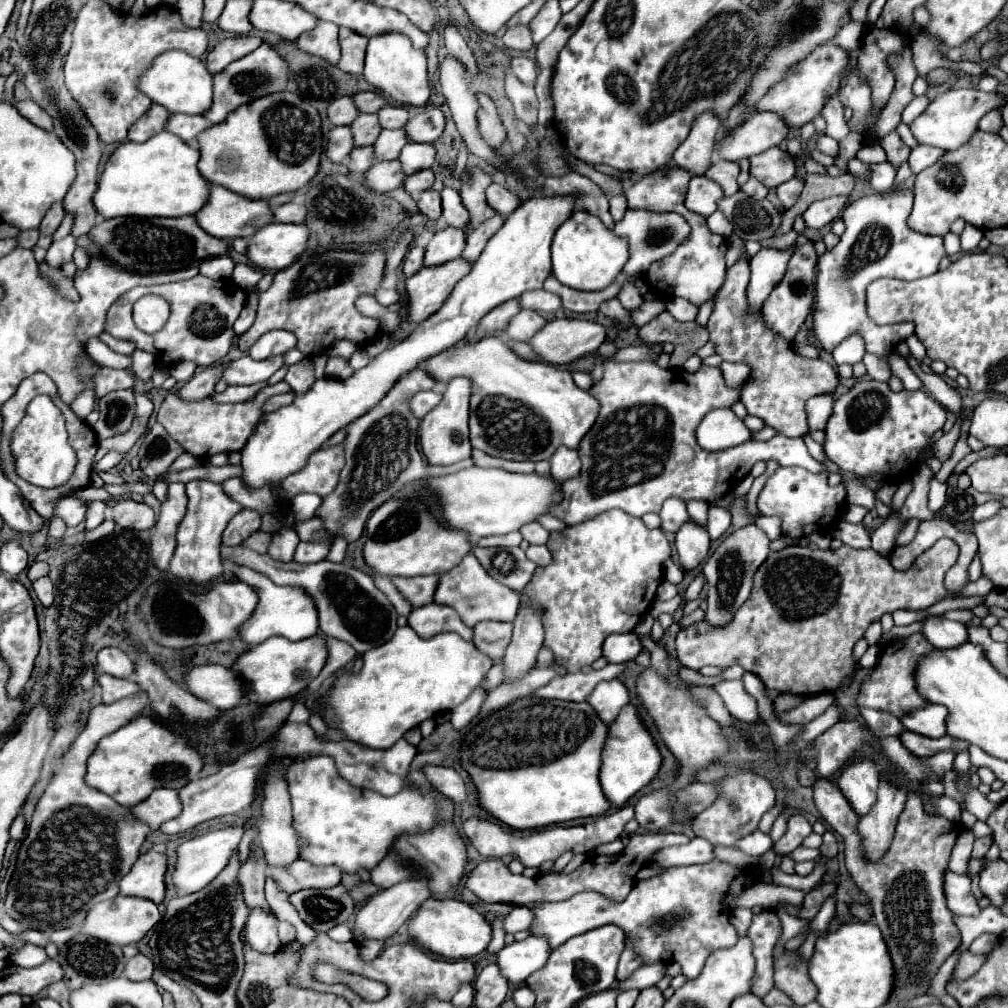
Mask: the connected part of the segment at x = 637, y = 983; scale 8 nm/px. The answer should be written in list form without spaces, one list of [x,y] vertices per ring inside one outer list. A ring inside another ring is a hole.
[[[663,962],[647,964],[647,966],[639,968],[639,972],[633,972],[633,974],[625,980],[625,984],[615,984],[613,988],[615,988],[615,990],[629,990],[629,988],[643,990],[643,988],[655,986],[655,984],[665,976],[665,968],[667,968],[667,964],[663,964]]]

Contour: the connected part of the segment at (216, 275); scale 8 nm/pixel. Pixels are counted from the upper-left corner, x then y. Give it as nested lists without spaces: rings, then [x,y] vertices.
[[[225,254],[225,256],[215,256],[215,258],[203,260],[199,266],[199,272],[211,280],[223,280],[223,278],[231,276],[233,268],[235,268],[233,260]]]

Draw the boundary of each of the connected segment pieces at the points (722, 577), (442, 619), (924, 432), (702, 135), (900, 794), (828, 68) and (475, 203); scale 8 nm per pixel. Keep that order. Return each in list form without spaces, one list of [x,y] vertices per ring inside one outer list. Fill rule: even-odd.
[[[755,524],[735,530],[731,536],[723,540],[723,544],[717,546],[717,550],[703,566],[703,574],[709,584],[709,596],[707,596],[709,608],[705,612],[705,618],[711,624],[725,624],[727,620],[731,620],[733,612],[737,612],[737,608],[747,600],[753,584],[753,574],[765,562],[767,556],[769,556],[769,538]]]
[[[431,602],[423,608],[415,608],[409,616],[409,626],[421,636],[421,638],[433,638],[435,634],[443,634],[443,632],[455,632],[459,634],[463,640],[471,642],[473,640],[473,630],[467,628],[457,612],[449,606]]]
[[[861,380],[835,402],[823,448],[829,460],[845,472],[861,478],[877,472],[893,480],[893,476],[909,474],[919,466],[921,448],[943,428],[945,416],[945,408],[923,390],[893,392],[885,382]]]
[[[707,112],[699,116],[699,120],[691,126],[687,140],[675,150],[673,162],[693,176],[703,176],[713,164],[713,148],[719,128],[721,122],[715,116]]]
[[[885,776],[879,778],[877,802],[871,808],[871,812],[859,820],[863,848],[869,860],[877,860],[889,848],[897,818],[905,806],[905,798],[907,792],[903,788],[899,788]]]
[[[823,44],[815,48],[801,64],[795,64],[785,78],[781,78],[775,86],[767,90],[767,94],[755,104],[757,112],[773,112],[785,120],[789,128],[801,128],[811,122],[827,102],[831,94],[837,92],[843,72],[847,68],[847,52],[843,48],[835,48],[831,44]]]
[[[467,166],[461,174],[461,198],[463,206],[471,214],[471,228],[477,228],[483,220],[491,218],[495,210],[485,200],[485,188],[493,182],[493,178],[479,166]]]

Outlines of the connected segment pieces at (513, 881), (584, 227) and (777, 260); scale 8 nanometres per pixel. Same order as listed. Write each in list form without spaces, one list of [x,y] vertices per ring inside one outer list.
[[[631,834],[629,844],[625,846],[623,852],[615,854],[615,856],[595,856],[593,860],[583,862],[575,872],[567,874],[567,876],[559,876],[559,874],[545,874],[539,878],[527,878],[523,874],[513,874],[501,860],[493,858],[493,860],[485,860],[481,864],[477,864],[471,874],[469,874],[469,886],[473,888],[473,892],[487,900],[487,902],[515,902],[517,906],[523,906],[527,902],[543,902],[543,900],[567,900],[579,892],[597,892],[605,898],[609,898],[611,902],[621,902],[623,896],[627,896],[627,892],[631,892],[633,884],[635,884],[635,874],[649,862],[649,858],[653,854],[657,854],[663,848],[669,846],[679,846],[689,842],[689,836],[685,834]]]
[[[575,208],[557,230],[553,244],[553,274],[561,280],[561,284],[575,290],[605,290],[611,286],[617,276],[623,272],[623,266],[629,260],[627,240],[623,236],[615,236],[611,228],[607,228],[599,216],[593,216],[581,208]]]
[[[761,248],[749,260],[751,262],[751,282],[747,286],[747,300],[749,300],[751,314],[759,312],[765,298],[785,276],[785,268],[791,258],[791,252],[793,252],[793,248],[789,248],[789,250]]]

